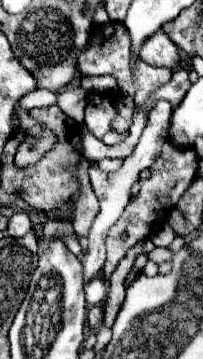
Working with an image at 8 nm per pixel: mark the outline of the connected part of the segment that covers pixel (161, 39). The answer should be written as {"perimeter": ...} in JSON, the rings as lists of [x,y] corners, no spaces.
{"perimeter":[[[159,29],[153,33],[141,47],[139,47],[139,57],[155,67],[173,67],[179,59],[179,49],[177,45]]]}

